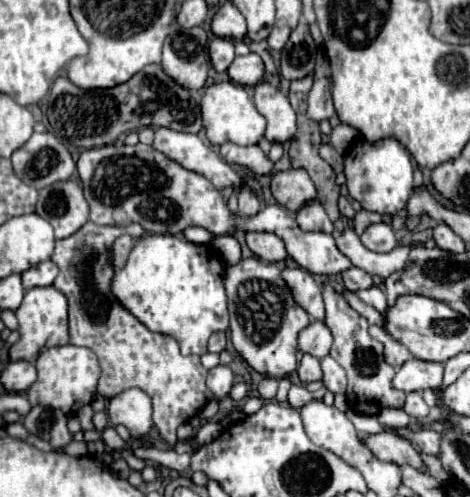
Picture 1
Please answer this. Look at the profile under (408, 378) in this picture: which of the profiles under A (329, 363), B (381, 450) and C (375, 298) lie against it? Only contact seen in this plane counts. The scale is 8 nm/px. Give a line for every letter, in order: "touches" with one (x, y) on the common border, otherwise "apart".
A: apart
B: apart
C: apart

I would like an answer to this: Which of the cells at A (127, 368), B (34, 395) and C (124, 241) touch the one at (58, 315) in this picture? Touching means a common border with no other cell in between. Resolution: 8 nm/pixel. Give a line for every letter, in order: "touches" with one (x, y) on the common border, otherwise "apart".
A: touches (67, 310)
B: touches (50, 347)
C: apart

